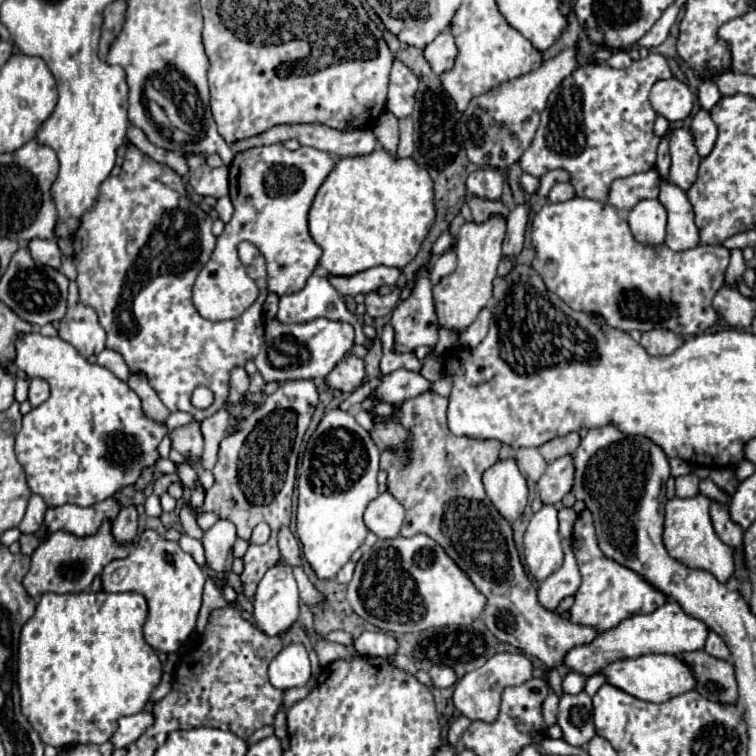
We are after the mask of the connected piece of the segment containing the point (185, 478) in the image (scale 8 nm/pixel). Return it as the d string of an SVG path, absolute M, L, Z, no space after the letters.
M179 465L179 477L181 477L181 481L193 491L195 487L199 487L199 477L197 477L197 471L193 469L193 467L189 467L189 465Z

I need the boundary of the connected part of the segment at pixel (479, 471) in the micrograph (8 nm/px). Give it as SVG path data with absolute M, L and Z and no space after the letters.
M429 391L405 401L399 411L393 413L393 419L397 423L403 423L413 435L413 451L409 465L401 465L401 455L395 451L381 453L381 469L387 473L387 491L405 507L405 523L401 527L401 535L413 537L423 533L445 549L445 553L461 567L461 571L471 579L471 583L485 595L487 605L483 609L483 623L499 641L509 643L527 655L539 657L551 669L561 669L565 667L565 655L579 645L593 643L599 631L589 625L571 623L557 613L545 611L537 603L537 589L529 581L519 561L519 553L513 541L513 529L509 521L503 519L495 505L489 501L481 483L483 473L497 461L501 443L477 443L475 439L463 439L453 435L447 427L447 405L447 397Z

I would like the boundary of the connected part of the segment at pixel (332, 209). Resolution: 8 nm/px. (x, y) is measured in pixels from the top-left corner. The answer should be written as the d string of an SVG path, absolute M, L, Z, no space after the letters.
M381 149L373 151L373 155L367 157L339 159L337 167L329 173L323 187L319 187L309 211L309 233L313 241L323 249L319 265L327 269L329 275L339 277L351 277L375 265L399 265L399 269L403 269L421 251L421 245L433 225L435 207L429 173L413 159L393 159Z

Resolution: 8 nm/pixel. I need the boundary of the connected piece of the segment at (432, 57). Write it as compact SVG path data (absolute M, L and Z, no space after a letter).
M445 29L441 35L437 35L425 47L425 59L429 61L429 65L433 67L433 71L437 75L441 75L449 67L453 67L455 55L457 55L457 47L455 47L455 39L453 39L449 29Z

